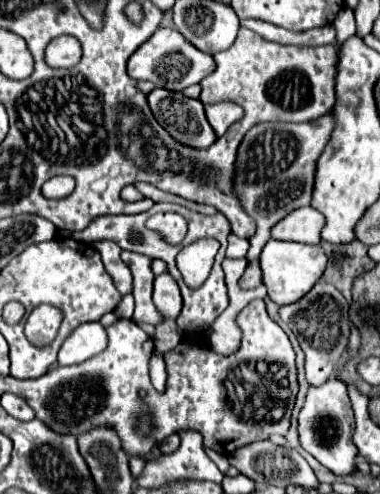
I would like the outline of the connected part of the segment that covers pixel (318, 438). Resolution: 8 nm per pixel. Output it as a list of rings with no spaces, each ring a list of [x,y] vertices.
[[[330,377],[324,385],[318,387],[308,387],[306,401],[298,413],[298,435],[300,435],[300,445],[324,467],[328,467],[334,475],[348,475],[352,473],[354,467],[354,457],[356,457],[356,445],[352,445],[352,429],[354,429],[354,415],[352,415],[352,405],[348,399],[348,389],[346,385]]]

